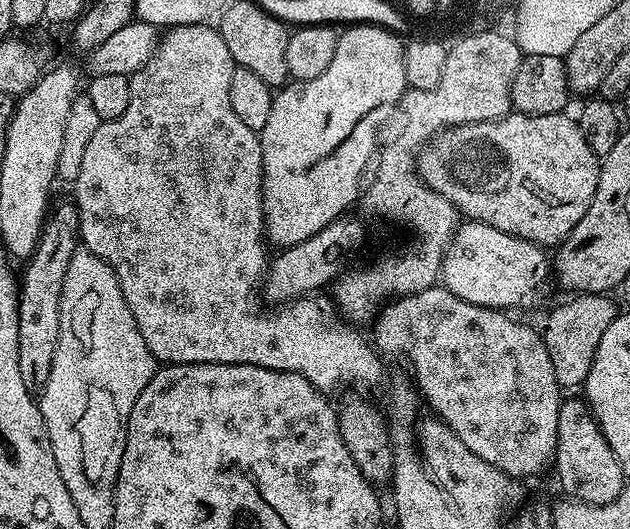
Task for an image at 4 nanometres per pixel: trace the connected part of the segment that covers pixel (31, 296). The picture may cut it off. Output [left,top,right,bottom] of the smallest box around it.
[19,205,79,391]

